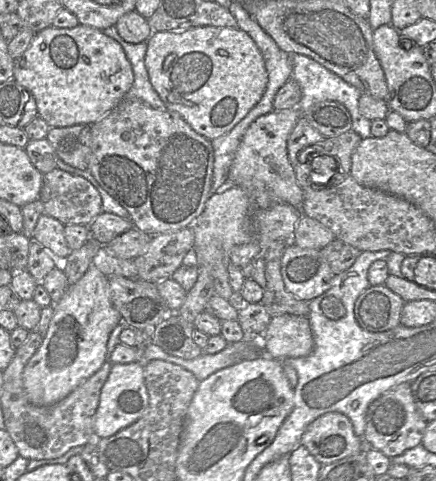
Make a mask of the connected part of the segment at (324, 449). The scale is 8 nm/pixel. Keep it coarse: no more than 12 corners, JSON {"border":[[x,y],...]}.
{"border":[[329,412],[300,445],[322,465],[362,449],[349,418]]}

